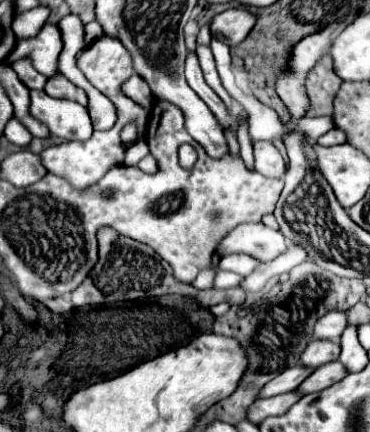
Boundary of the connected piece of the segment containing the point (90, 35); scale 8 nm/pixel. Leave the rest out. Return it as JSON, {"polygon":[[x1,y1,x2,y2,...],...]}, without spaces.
{"polygon":[[96,20,86,24,84,27,85,27,85,37,84,37,85,47,93,43,95,39,102,37,104,34,101,25]]}

